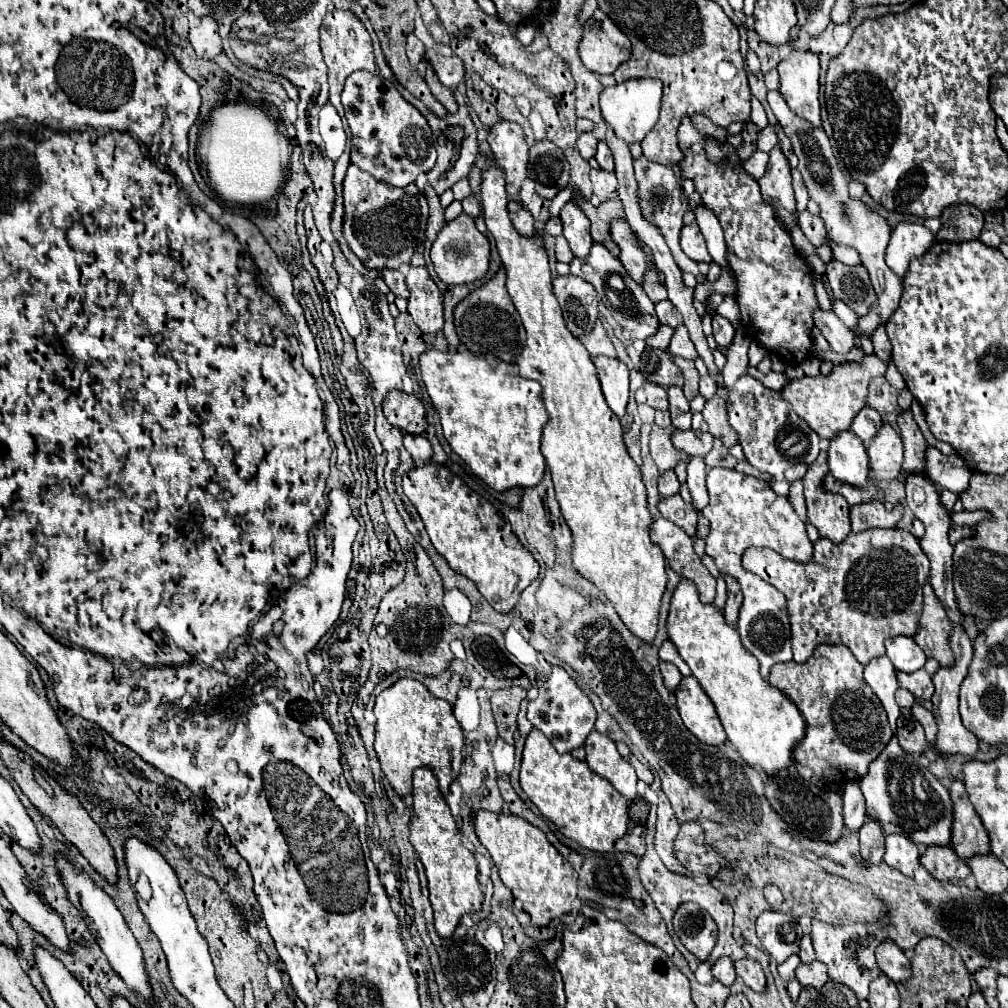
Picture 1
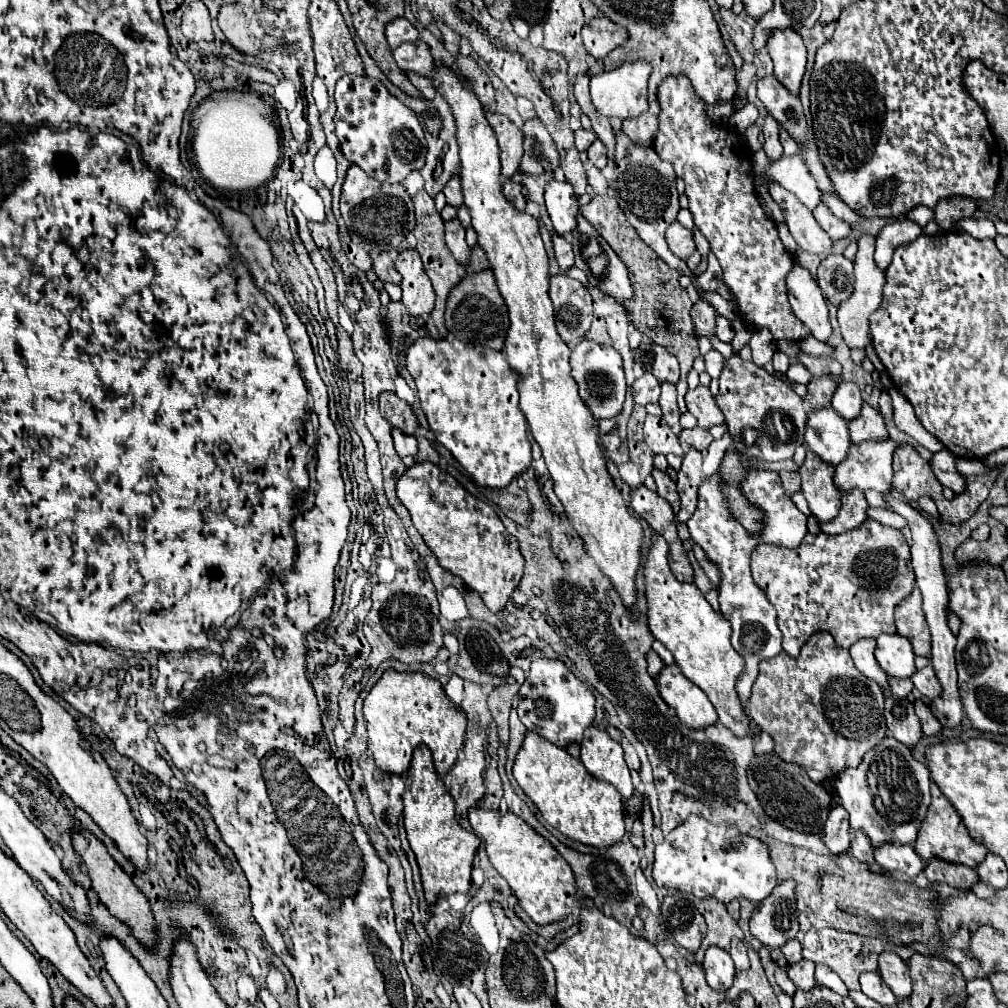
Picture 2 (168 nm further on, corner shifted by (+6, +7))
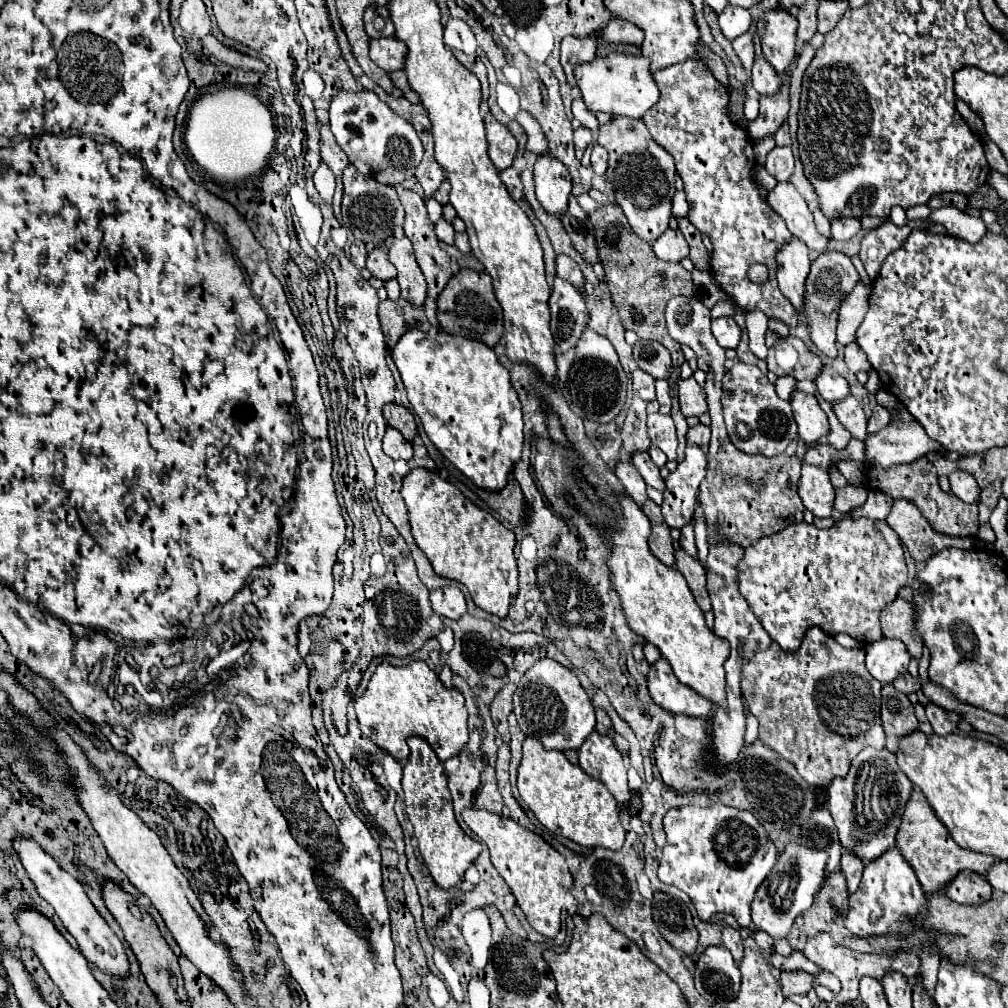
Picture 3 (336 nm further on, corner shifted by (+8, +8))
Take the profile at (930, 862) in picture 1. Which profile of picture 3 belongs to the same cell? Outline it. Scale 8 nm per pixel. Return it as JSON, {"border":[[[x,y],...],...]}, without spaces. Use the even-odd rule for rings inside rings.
{"border":[[[964,870],[960,872],[946,888],[944,894],[950,900],[956,900],[958,904],[984,904],[986,900],[992,898],[992,886],[988,880],[976,872]]]}

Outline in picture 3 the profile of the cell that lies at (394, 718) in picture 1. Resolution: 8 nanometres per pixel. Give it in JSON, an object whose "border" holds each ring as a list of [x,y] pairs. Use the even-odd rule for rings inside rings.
{"border":[[[416,660],[400,668],[388,662],[378,664],[366,686],[366,692],[356,700],[354,708],[360,730],[400,762],[404,762],[408,756],[406,738],[414,734],[428,740],[442,762],[456,756],[468,742],[468,712],[462,692],[458,688],[446,688],[438,674],[430,670],[424,660]]]}

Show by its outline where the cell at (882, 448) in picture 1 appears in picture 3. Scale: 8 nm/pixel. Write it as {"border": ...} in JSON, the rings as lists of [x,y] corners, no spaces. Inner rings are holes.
{"border":[[[846,396],[838,402],[832,402],[832,410],[840,424],[854,436],[864,440],[866,438],[866,416],[862,412],[860,402],[854,396]]]}

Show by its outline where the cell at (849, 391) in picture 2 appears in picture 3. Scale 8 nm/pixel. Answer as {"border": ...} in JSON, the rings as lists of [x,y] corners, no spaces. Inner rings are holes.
{"border":[[[822,366],[822,370],[818,372],[816,376],[816,388],[818,388],[818,394],[828,400],[828,402],[836,402],[844,396],[850,394],[850,388],[848,388],[848,382],[830,366]]]}

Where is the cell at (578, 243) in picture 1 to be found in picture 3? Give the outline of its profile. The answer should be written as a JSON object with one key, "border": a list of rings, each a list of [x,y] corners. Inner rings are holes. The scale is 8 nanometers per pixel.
{"border":[[[540,154],[534,164],[534,182],[538,202],[552,214],[562,214],[568,208],[572,178],[568,168],[550,154]]]}

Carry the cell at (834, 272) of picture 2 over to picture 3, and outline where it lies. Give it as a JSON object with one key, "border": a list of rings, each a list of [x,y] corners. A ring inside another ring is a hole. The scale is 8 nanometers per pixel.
{"border":[[[824,252],[820,254],[812,266],[810,274],[806,278],[806,294],[804,294],[804,318],[810,328],[810,338],[816,344],[816,348],[826,354],[828,358],[836,358],[836,308],[840,308],[842,300],[852,292],[852,288],[858,282],[858,272],[854,270],[848,256],[840,252]]]}

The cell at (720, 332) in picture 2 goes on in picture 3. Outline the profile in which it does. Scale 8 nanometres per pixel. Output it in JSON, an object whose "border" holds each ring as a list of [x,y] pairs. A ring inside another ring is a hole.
{"border":[[[722,316],[722,318],[712,320],[712,334],[722,348],[736,350],[740,336],[742,336],[742,330],[732,316]]]}

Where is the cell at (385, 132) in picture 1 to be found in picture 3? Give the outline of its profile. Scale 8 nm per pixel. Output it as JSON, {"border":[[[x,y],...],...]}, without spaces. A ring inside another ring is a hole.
{"border":[[[338,92],[330,104],[330,130],[348,160],[368,178],[396,186],[414,176],[422,160],[422,142],[404,118],[396,116],[374,92]]]}

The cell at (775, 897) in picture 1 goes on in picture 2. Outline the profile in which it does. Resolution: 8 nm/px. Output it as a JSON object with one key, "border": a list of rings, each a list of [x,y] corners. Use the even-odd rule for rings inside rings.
{"border":[[[692,815],[656,845],[654,881],[658,887],[688,891],[696,897],[714,895],[722,903],[738,897],[760,903],[776,887],[776,871],[766,845],[758,843],[754,837],[740,833],[734,825],[712,825],[706,819]]]}

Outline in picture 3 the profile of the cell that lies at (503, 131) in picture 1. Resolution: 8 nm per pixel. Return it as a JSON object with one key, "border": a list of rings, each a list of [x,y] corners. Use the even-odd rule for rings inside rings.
{"border":[[[488,112],[484,114],[486,124],[486,140],[488,140],[488,156],[494,162],[498,170],[504,170],[512,166],[512,160],[516,156],[516,138],[508,132],[506,126],[498,124],[498,120]]]}

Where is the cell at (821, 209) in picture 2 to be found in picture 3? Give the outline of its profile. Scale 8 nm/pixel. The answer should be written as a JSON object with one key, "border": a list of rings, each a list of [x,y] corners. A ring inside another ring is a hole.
{"border":[[[844,218],[832,222],[832,238],[834,240],[850,240],[854,234],[860,232],[860,220],[856,218]]]}

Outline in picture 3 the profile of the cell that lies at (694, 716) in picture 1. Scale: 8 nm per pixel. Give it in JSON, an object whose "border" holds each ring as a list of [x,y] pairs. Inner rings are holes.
{"border":[[[664,658],[656,660],[650,666],[646,678],[652,700],[664,710],[692,718],[708,718],[708,714],[712,712],[712,702],[694,692],[692,688],[680,684]]]}

